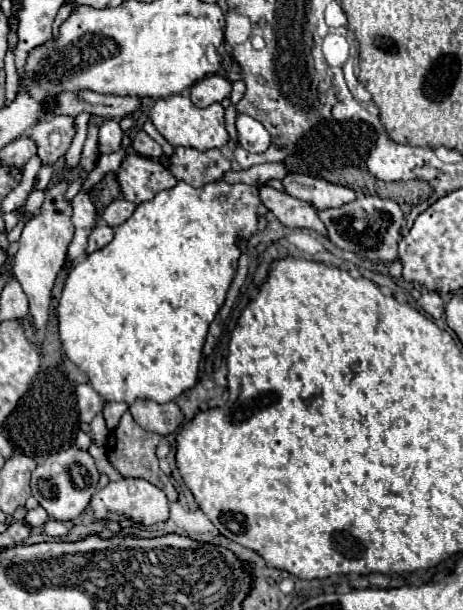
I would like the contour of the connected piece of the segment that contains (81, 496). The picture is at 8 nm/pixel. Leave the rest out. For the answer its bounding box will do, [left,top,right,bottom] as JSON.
[31,445,99,521]

